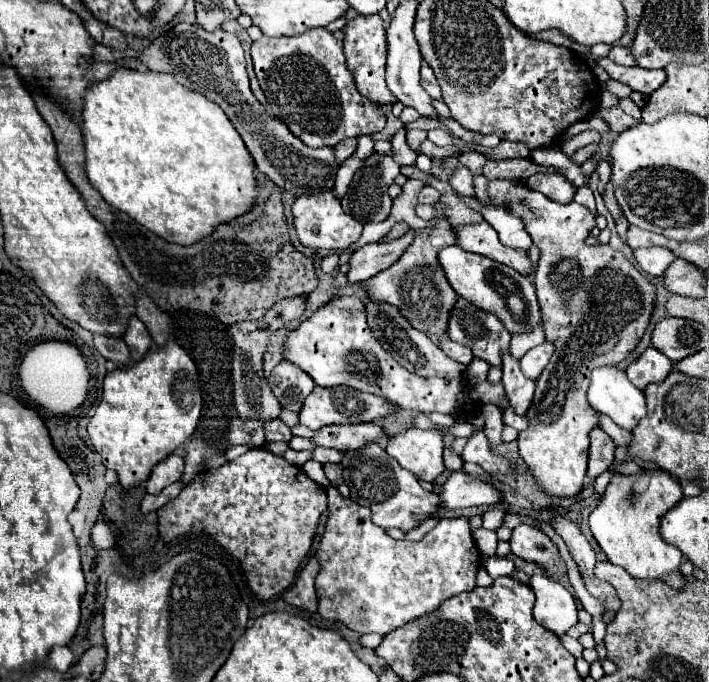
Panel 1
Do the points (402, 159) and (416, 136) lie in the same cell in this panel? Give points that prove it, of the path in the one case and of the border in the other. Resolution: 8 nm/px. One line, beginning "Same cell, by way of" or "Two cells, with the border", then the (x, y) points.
Two cells, with the border (406, 131), (406, 140), (409, 144), (409, 147), (411, 147), (411, 149), (413, 149), (413, 151), (415, 151), (415, 153), (418, 154)

